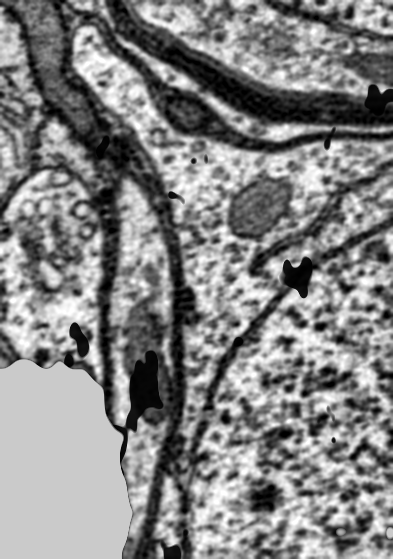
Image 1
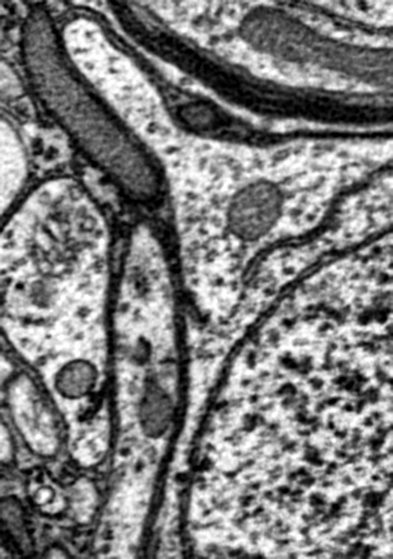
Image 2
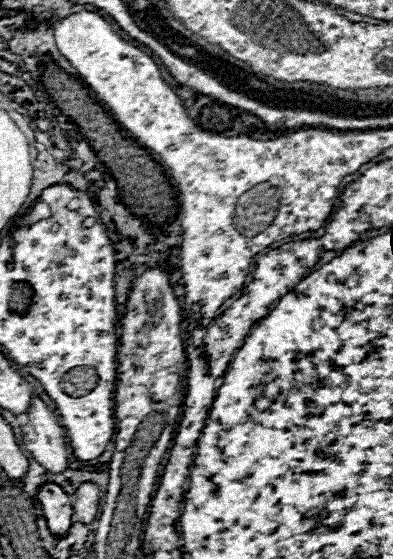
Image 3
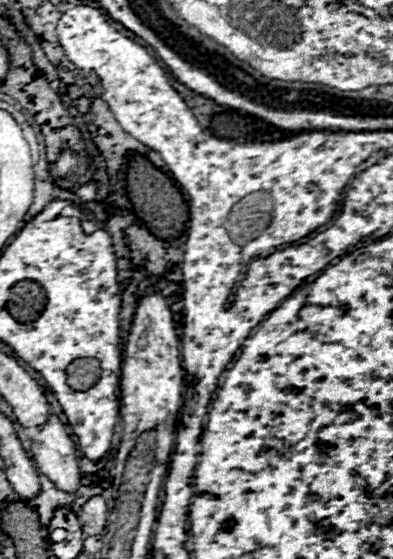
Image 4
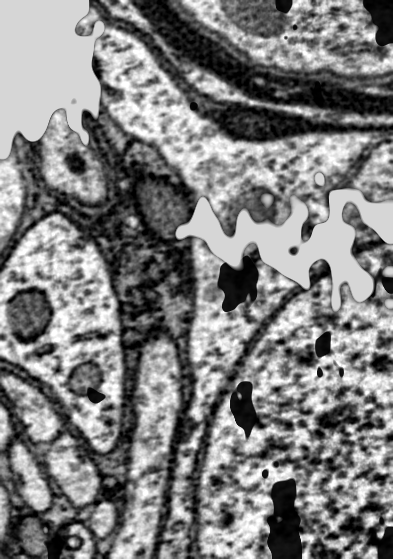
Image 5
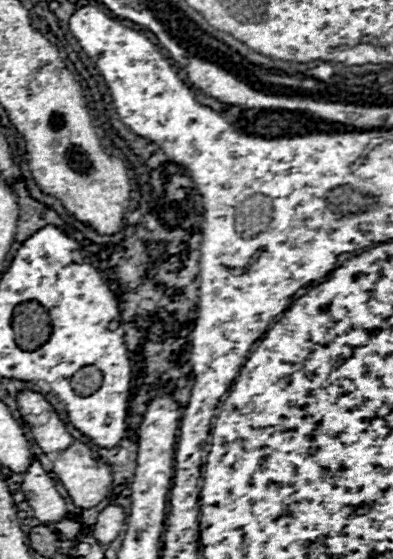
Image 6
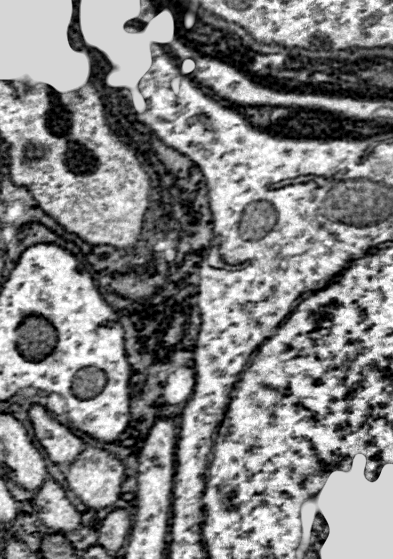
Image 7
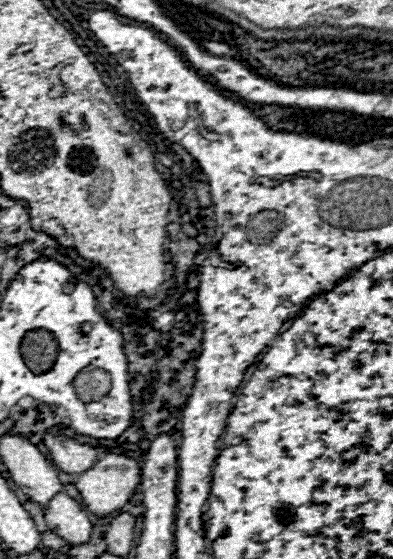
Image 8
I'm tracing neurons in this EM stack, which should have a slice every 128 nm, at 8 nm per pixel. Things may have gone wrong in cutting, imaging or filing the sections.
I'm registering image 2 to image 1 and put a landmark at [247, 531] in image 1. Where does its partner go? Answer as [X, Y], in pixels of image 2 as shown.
[249, 531]

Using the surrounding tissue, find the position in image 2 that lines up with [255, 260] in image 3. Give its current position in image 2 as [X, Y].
[252, 263]

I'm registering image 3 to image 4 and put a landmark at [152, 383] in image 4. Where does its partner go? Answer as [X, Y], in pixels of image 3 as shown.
[154, 385]

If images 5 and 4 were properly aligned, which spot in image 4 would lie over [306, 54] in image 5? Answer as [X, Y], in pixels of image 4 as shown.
[308, 56]

